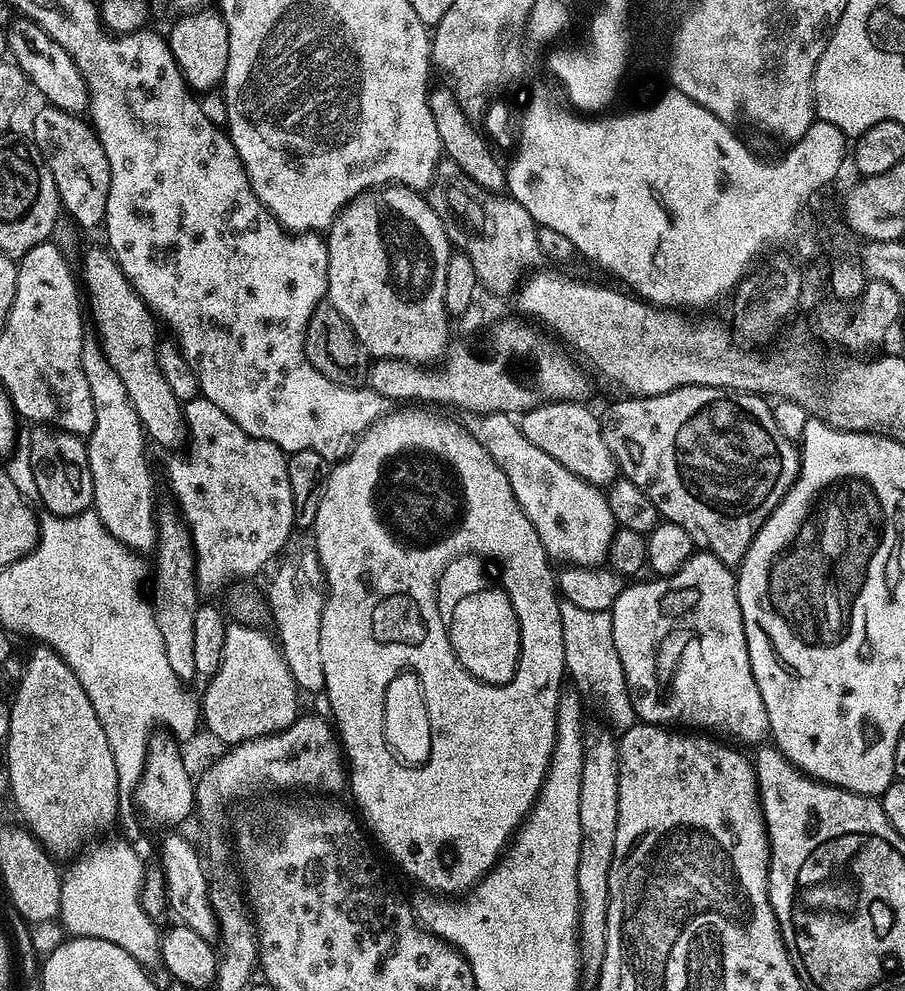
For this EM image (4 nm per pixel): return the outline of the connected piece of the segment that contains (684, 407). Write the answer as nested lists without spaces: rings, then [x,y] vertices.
[[[687,384],[657,396],[620,398],[617,404],[610,405],[605,412],[602,412],[600,429],[602,438],[606,438],[606,446],[610,446],[612,457],[615,458],[623,479],[634,482],[634,486],[638,486],[638,490],[642,490],[646,494],[646,498],[650,498],[650,502],[654,502],[657,513],[664,520],[669,520],[685,528],[701,549],[713,552],[724,564],[739,566],[744,561],[744,554],[750,546],[750,542],[756,537],[756,531],[763,526],[766,518],[778,506],[778,502],[782,502],[782,498],[790,490],[790,486],[800,472],[800,448],[792,445],[788,441],[787,434],[776,425],[776,416],[768,404],[771,403],[765,397],[751,392],[735,392],[732,388]]]

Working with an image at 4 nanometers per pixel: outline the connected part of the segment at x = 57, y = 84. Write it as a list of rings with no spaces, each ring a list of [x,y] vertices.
[[[16,18],[12,28],[7,29],[8,51],[11,59],[24,71],[28,83],[33,89],[37,88],[45,96],[47,103],[54,108],[61,108],[67,112],[84,114],[88,107],[88,84],[80,67],[74,62],[71,54],[61,44],[54,42],[42,26],[27,18]]]

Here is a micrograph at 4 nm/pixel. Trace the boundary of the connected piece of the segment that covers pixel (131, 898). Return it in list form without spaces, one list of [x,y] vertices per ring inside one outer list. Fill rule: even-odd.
[[[123,838],[89,843],[71,861],[63,873],[62,906],[58,917],[64,923],[69,937],[102,938],[102,942],[114,942],[126,950],[144,969],[161,967],[161,929],[144,909],[144,874],[146,863],[136,853],[137,845]]]

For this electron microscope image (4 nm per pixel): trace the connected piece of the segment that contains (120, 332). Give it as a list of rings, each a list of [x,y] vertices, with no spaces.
[[[107,247],[86,249],[80,268],[78,264],[78,272],[82,277],[82,292],[86,297],[91,323],[92,320],[96,323],[94,328],[98,333],[101,349],[115,373],[122,378],[144,426],[147,439],[152,442],[157,440],[164,448],[172,448],[168,450],[179,449],[188,439],[188,427],[184,425],[184,404],[174,398],[174,390],[170,390],[170,385],[158,366],[157,317],[134,290],[126,274],[122,274],[118,262]]]

